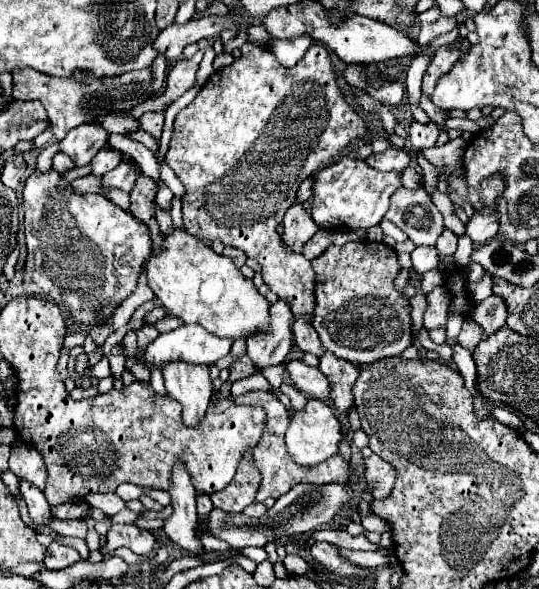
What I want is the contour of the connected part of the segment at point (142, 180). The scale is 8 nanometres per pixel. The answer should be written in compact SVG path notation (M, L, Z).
M142 172L138 174L138 182L134 186L134 190L130 192L130 210L134 216L138 216L140 220L144 220L150 228L150 234L152 234L152 240L154 240L154 246L162 246L162 238L160 238L160 228L158 228L158 222L154 218L154 206L152 206L152 200L156 196L156 184L144 176Z

